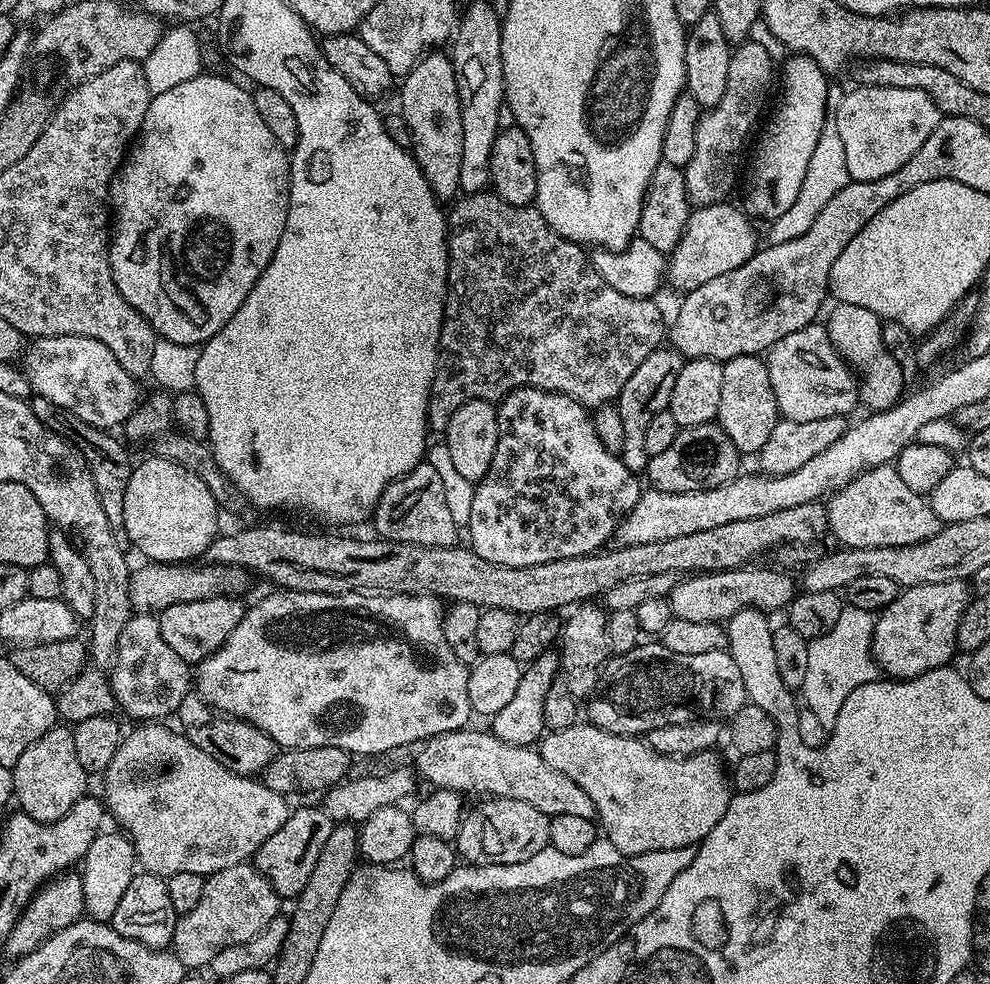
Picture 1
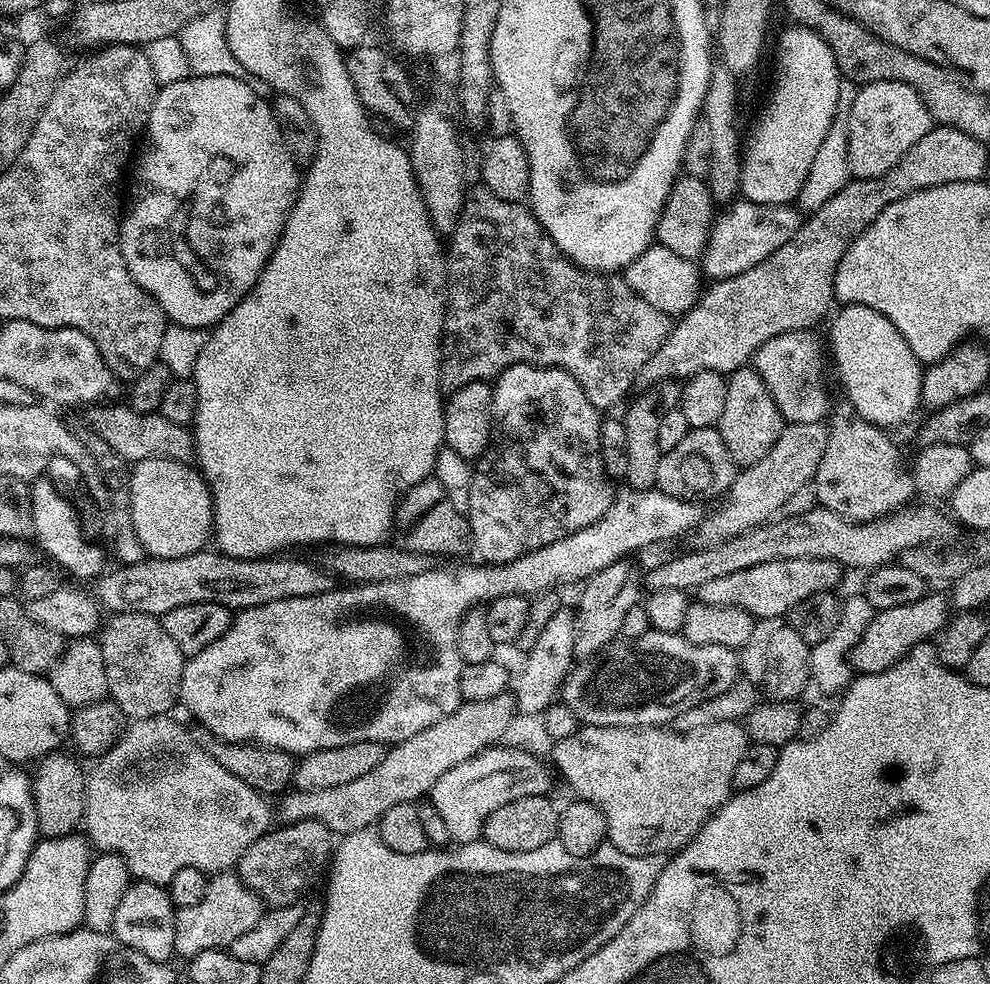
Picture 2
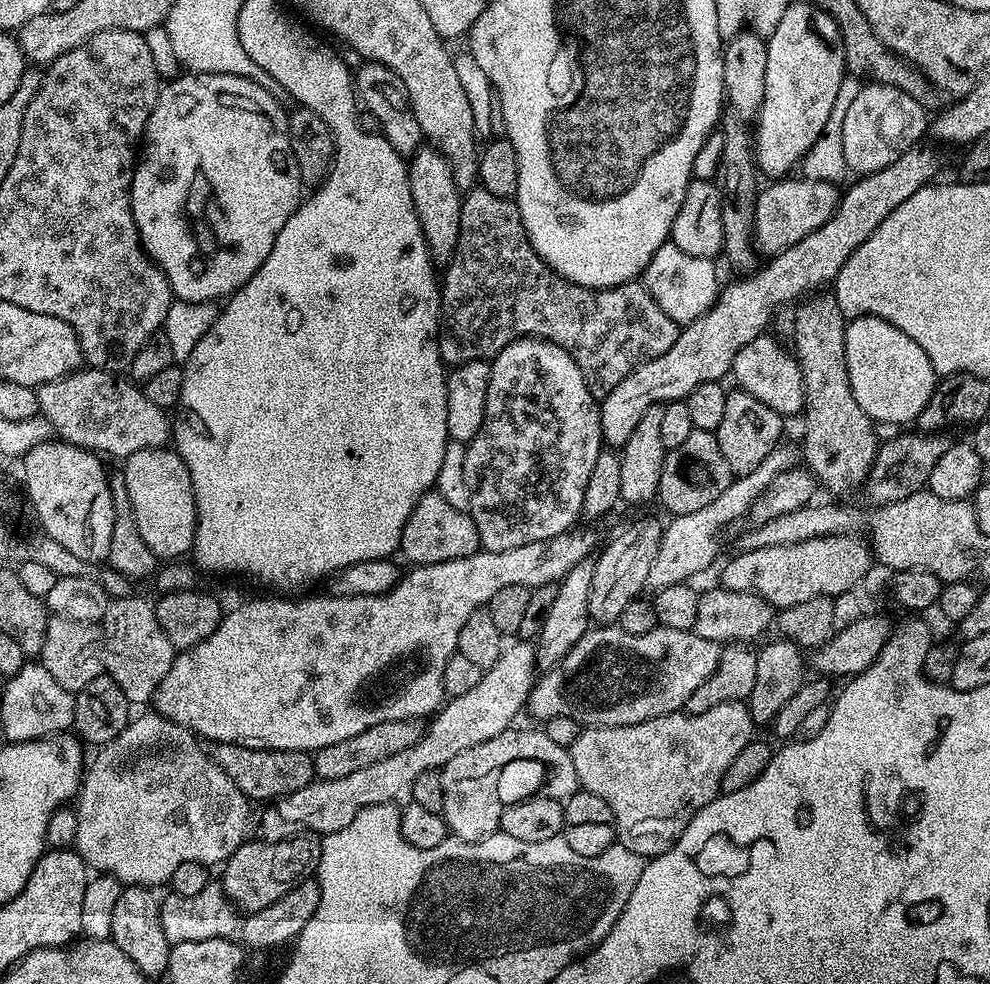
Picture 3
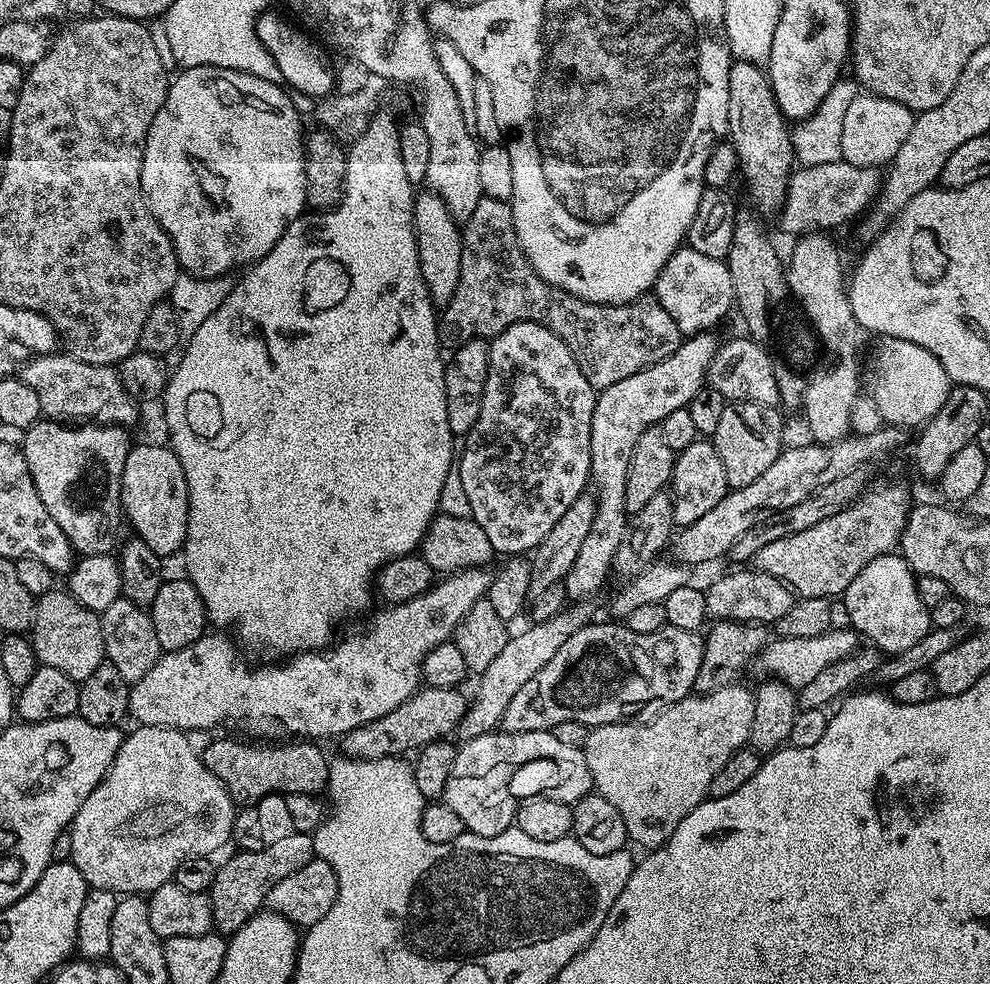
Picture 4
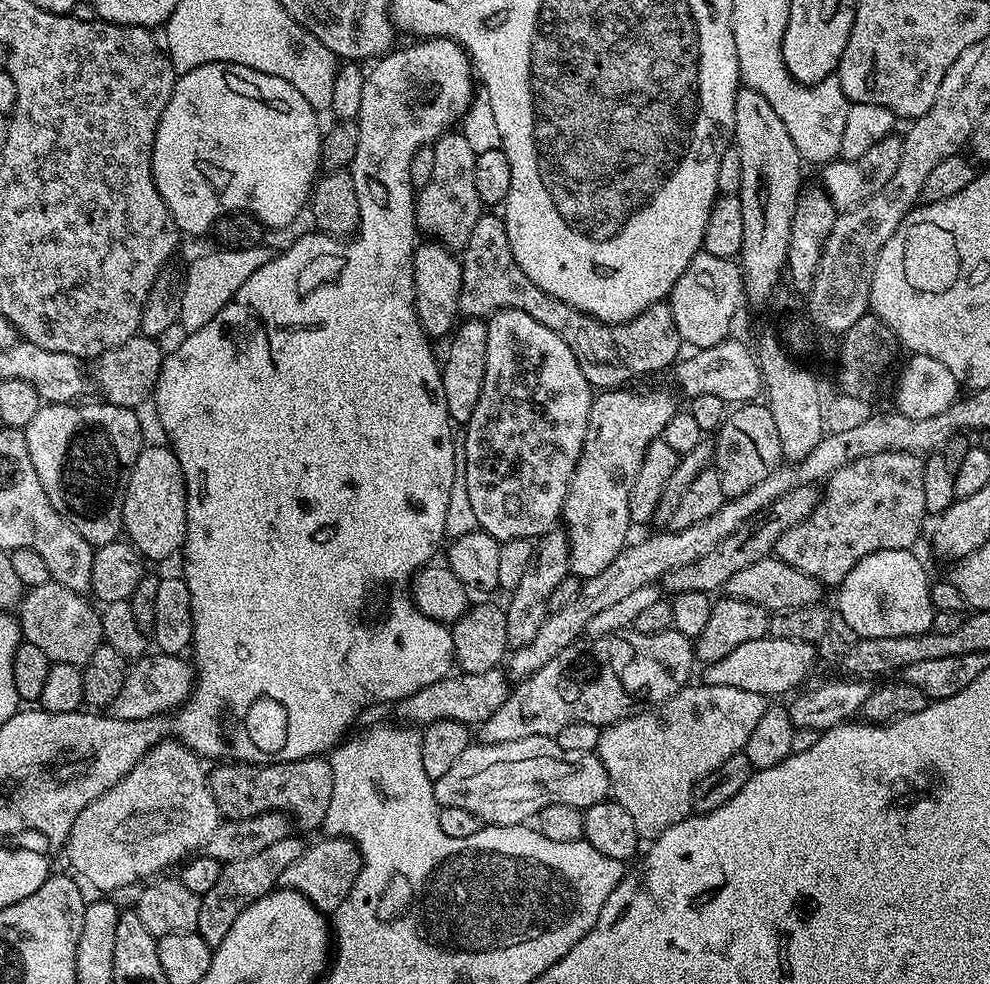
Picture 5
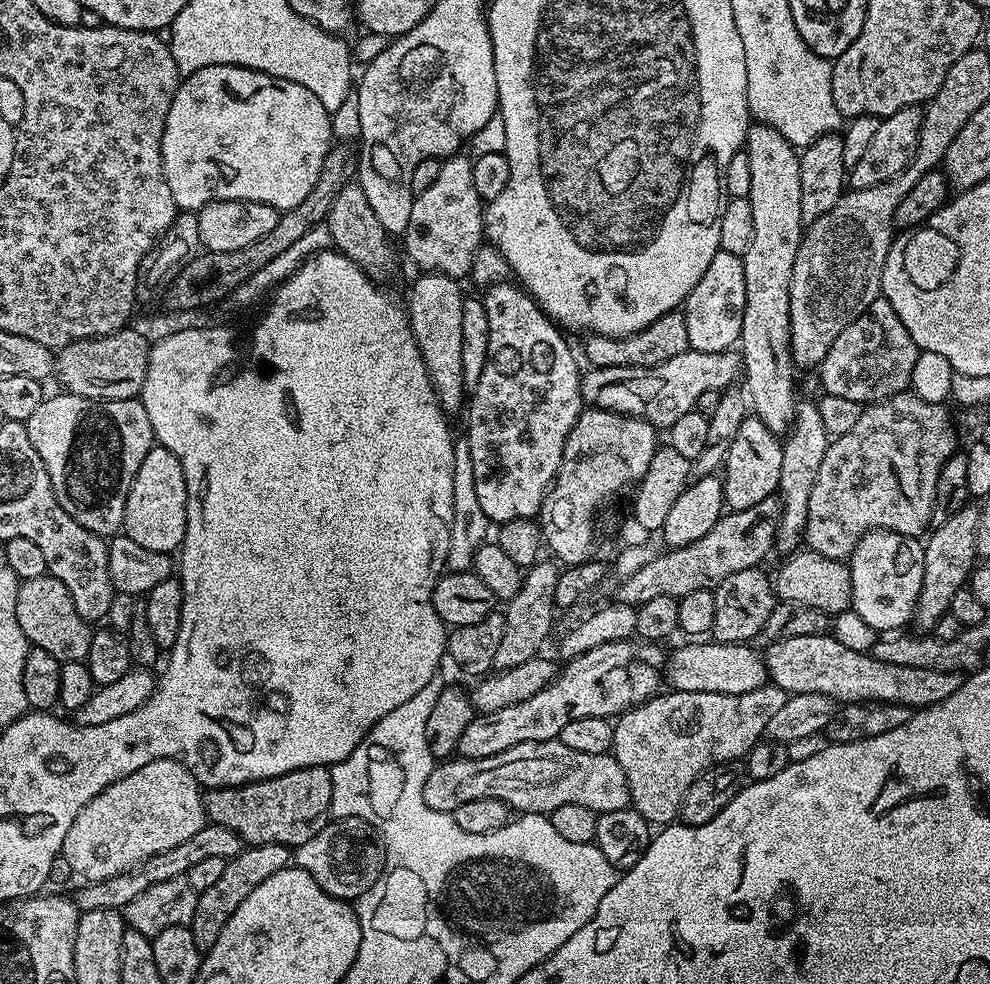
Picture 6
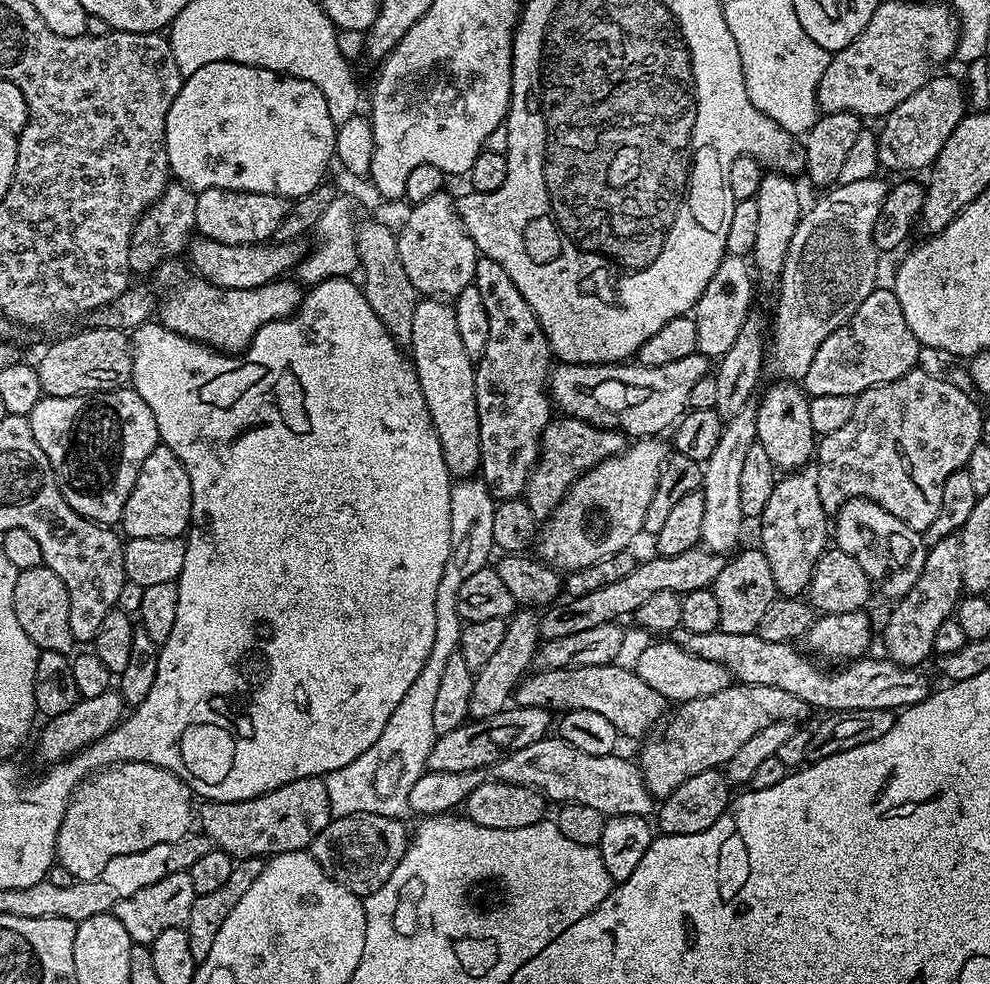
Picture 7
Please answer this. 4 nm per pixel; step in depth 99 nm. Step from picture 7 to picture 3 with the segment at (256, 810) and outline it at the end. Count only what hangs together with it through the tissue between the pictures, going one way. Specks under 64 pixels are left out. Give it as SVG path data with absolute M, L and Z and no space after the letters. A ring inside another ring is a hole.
M213 743L210 748L212 761L221 768L242 790L249 801L272 802L275 796L291 797L293 792L307 788L313 783L316 771L312 756L298 750L274 750L273 748L248 748L245 744Z

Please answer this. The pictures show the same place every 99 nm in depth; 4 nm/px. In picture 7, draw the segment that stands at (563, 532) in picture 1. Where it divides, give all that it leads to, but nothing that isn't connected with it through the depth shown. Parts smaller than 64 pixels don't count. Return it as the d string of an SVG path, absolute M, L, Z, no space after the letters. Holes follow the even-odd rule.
M480 256L474 266L472 283L486 306L490 318L490 339L486 350L476 364L476 397L478 398L478 438L480 439L479 479L488 487L493 500L515 500L523 497L524 487L540 456L540 439L546 426L554 419L554 405L546 391L548 374L554 367L552 347L548 345L546 334L534 314L534 310L522 298L518 286L506 274L497 260Z

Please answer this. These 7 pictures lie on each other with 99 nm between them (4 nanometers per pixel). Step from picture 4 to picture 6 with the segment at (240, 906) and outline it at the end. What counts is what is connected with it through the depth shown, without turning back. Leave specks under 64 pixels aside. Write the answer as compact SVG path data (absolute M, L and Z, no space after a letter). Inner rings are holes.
M254 844L245 847L234 859L228 861L226 871L218 878L218 883L196 897L194 918L190 927L194 934L194 946L198 946L201 954L209 952L214 942L218 942L222 926L230 922L230 914L238 910L240 903L250 895L250 890L255 890L261 882L270 878L270 874L278 874L278 870L289 867L289 864L290 850L281 844Z

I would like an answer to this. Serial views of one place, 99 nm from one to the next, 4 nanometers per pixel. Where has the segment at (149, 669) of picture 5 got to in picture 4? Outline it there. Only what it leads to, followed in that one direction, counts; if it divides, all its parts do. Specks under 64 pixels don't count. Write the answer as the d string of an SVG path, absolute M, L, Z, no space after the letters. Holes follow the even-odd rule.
M487 567L467 568L445 575L441 584L440 581L433 583L432 587L418 594L418 598L381 607L381 612L373 611L364 618L369 620L361 619L356 622L361 624L345 627L344 637L341 640L339 637L331 646L323 650L297 652L287 662L264 662L268 664L261 668L248 668L247 662L240 660L236 653L237 645L224 637L227 635L200 636L198 642L182 646L182 650L164 652L150 671L129 687L128 716L136 719L137 725L179 728L185 734L200 732L203 728L216 728L227 720L237 720L256 736L280 738L284 731L288 731L292 735L289 737L311 738L316 742L324 742L327 736L342 737L366 722L374 722L374 718L382 718L382 714L390 714L394 706L402 706L406 698L418 691L424 675L424 660L430 650L439 644L449 643L470 606L485 599L493 577L493 573L488 571Z

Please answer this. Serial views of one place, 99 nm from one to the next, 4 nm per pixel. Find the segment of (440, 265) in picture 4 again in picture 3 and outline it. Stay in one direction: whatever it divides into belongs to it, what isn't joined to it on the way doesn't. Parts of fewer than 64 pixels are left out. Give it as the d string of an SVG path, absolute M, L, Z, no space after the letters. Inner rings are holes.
M431 146L420 147L407 161L407 166L410 198L414 202L428 252L433 261L447 262L454 254L460 233L462 189L454 182L454 174L447 158Z

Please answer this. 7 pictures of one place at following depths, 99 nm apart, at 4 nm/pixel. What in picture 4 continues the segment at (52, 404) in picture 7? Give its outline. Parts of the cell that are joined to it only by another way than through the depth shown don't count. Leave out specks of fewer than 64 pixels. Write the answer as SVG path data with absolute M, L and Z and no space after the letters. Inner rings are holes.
M41 418L23 433L22 451L26 466L34 478L38 498L42 498L42 506L46 506L50 518L54 518L54 522L62 526L62 534L70 538L73 553L80 556L107 556L117 547L116 527L120 520L122 524L122 470L126 470L126 454L130 447L130 441L124 432L127 431L115 424L80 422L73 426L68 422Z

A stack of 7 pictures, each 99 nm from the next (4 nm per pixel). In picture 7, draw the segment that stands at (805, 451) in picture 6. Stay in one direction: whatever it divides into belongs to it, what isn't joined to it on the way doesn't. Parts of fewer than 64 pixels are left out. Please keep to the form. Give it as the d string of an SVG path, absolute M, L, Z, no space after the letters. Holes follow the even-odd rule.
M809 462L803 468L777 479L774 494L770 494L770 499L766 501L766 510L762 510L758 524L761 524L758 544L764 549L766 562L770 562L777 593L803 597L808 591L818 558L830 544L830 518L818 498L818 466L815 462Z

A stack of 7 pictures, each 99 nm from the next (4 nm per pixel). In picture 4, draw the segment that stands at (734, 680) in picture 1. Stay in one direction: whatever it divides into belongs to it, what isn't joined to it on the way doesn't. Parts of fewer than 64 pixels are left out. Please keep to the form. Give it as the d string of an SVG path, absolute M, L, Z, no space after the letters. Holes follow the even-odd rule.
M593 622L582 630L578 630L578 634L570 634L570 638L566 638L562 650L558 650L558 654L554 654L554 658L550 658L550 662L546 662L546 666L542 666L542 670L538 670L538 674L534 674L534 678L530 678L530 682L526 682L526 686L522 686L522 690L518 690L518 694L514 694L510 706L506 706L506 714L502 714L499 727L506 732L550 732L554 726L559 726L561 722L582 722L589 726L647 722L653 716L657 716L663 708L669 708L674 702L686 698L695 689L698 666L702 666L702 654L704 653L704 636L700 632L678 630L666 626L662 631L654 634L634 634L634 630L630 630L623 623L607 623Z

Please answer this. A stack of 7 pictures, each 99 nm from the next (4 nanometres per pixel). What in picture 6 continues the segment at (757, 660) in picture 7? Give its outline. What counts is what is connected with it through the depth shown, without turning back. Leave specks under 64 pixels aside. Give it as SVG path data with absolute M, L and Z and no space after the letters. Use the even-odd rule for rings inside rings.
M809 634L803 638L786 638L785 640L773 640L767 645L768 649L763 649L764 665L768 671L768 678L771 683L776 684L783 692L797 696L798 694L826 694L831 700L839 702L841 705L849 704L881 704L882 702L890 702L891 704L901 704L913 710L919 710L926 706L934 706L938 702L942 702L942 698L950 698L950 694L954 694L954 690L958 690L964 685L965 677L958 672L947 672L946 670L917 670L914 666L893 666L890 662L878 662L876 658L871 656L867 651L859 652L856 648L851 648L848 644L843 644L840 640L835 640L832 634L823 636L815 636Z

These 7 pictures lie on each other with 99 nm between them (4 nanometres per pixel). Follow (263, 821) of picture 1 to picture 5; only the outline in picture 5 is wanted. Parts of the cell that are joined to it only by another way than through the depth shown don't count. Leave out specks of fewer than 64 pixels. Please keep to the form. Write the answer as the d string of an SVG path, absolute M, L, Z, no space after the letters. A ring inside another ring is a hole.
M165 738L155 744L136 763L134 770L130 770L126 778L122 778L122 782L110 786L106 794L90 802L90 806L86 806L86 810L82 810L78 818L74 818L74 826L70 830L66 845L72 872L85 885L93 884L100 891L97 893L116 894L112 892L118 891L119 888L128 888L131 884L139 885L163 873L160 871L170 867L172 863L175 865L197 853L210 838L210 834L218 830L222 819L214 802L214 794L210 794L206 768L200 764L203 764L201 757L175 738Z

